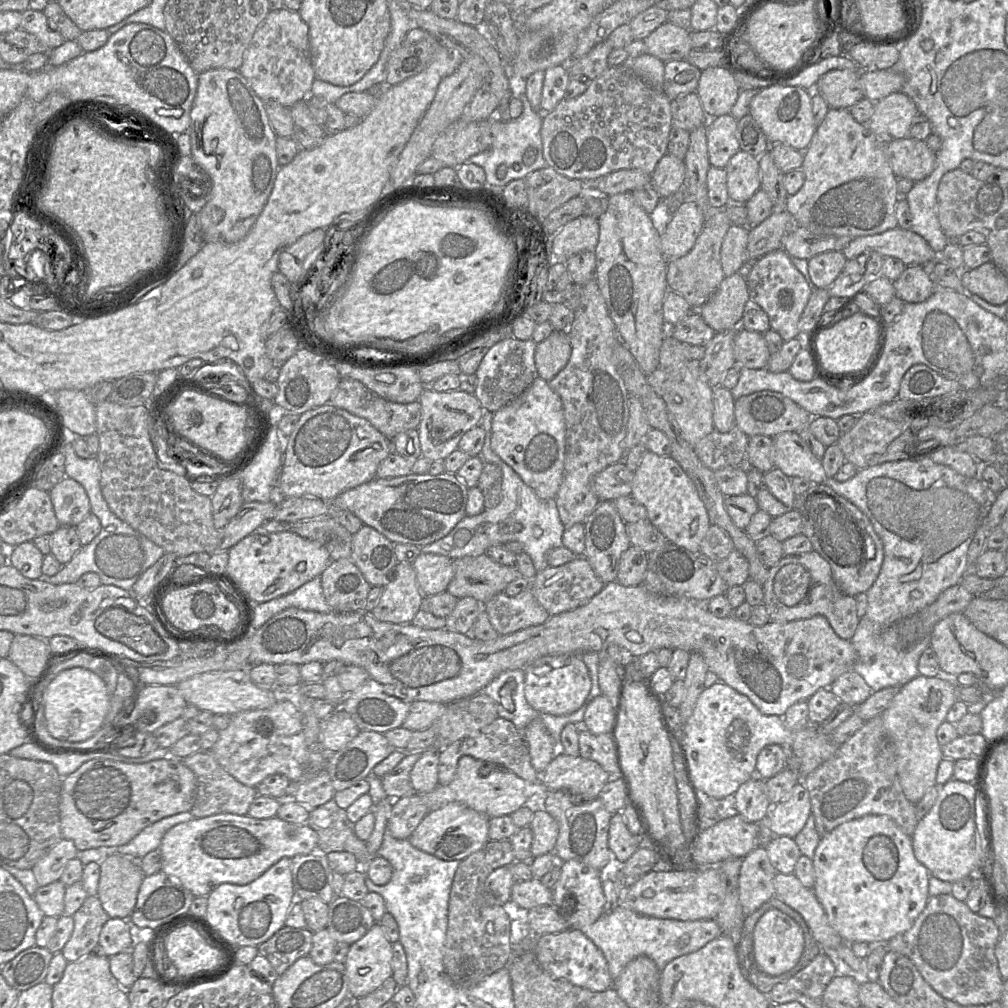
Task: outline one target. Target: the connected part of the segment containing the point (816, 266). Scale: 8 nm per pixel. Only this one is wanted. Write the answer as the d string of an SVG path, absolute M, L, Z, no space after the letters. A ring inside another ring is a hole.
M828 251L808 260L808 271L818 288L828 289L840 275L847 259L841 251Z

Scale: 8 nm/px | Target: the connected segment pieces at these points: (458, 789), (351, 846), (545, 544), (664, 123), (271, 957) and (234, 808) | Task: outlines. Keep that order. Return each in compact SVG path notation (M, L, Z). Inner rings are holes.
M471 756L459 759L455 777L450 784L438 785L431 792L418 793L429 812L448 803L459 802L489 818L511 815L534 794L543 794L540 777L539 783L529 783L501 765L486 763Z
M334 799L309 809L307 824L318 835L317 851L325 855L330 852L350 852L356 857L360 867L366 866L377 856L368 852L366 842L355 834L355 824Z
M483 408L483 416L480 426L485 430L486 436L484 445L478 456L484 462L496 464L502 471L502 491L501 501L493 508L485 508L475 516L468 516L460 520L451 532L445 537L421 547L423 553L433 553L445 555L452 560L465 556L479 556L485 554L487 550L496 545L504 545L507 542L517 541L523 545L526 552L534 564L535 569L542 571L549 565L546 559L547 552L553 548L563 546L562 537L565 527L560 519L557 510L556 499L542 499L537 496L535 491L525 484L521 477L505 463L491 448L492 418L494 413ZM508 522L516 522L522 525L520 531L504 533L502 525L507 526ZM538 526L542 529L540 537L535 537L533 527Z
M623 65L609 67L589 81L584 93L573 99L563 99L553 111L543 113L543 156L557 173L582 181L622 169L636 169L652 175L660 159L668 153L672 124L671 101L663 91L651 88Z
M284 926L267 941L258 945L258 954L264 956L278 975L282 975L296 960L309 954L314 932L309 928L293 928Z
M200 750L182 760L196 778L196 799L189 811L195 818L204 818L220 813L247 815L249 807L258 795L257 788L242 784L230 775L209 750Z

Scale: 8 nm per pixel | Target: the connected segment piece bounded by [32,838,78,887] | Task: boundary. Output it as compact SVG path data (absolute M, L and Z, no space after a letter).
M62 838L54 845L32 868L39 887L60 881L67 862L76 858L77 851L72 840Z

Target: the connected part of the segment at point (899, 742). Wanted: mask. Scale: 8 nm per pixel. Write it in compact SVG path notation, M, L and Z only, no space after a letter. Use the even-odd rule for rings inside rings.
M918 675L903 685L891 701L889 707L881 714L886 738L894 750L894 761L897 774L905 797L917 804L924 794L936 785L936 775L939 763L944 758L936 737L936 731L943 723L952 705L957 701L955 696L956 677L925 677Z

